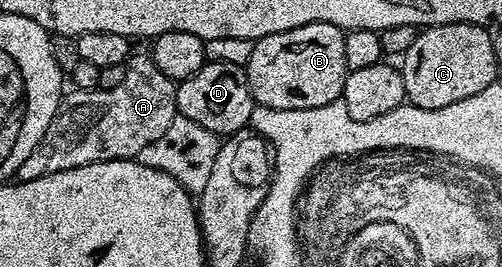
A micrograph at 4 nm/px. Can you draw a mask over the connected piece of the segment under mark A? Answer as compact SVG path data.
M132 55L121 86L102 90L71 90L64 95L57 114L45 130L41 142L21 162L19 180L32 180L77 166L96 164L106 160L129 160L149 143L157 141L176 115L176 81L165 78L152 62L150 55Z

